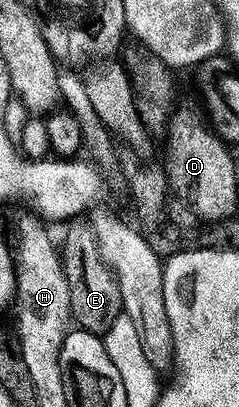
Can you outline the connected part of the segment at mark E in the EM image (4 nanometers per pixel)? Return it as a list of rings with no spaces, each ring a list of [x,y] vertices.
[[[75,218],[65,225],[66,233],[62,240],[60,236],[62,269],[68,282],[71,321],[83,332],[102,336],[112,326],[112,322],[116,322],[116,318],[123,315],[120,286],[104,258],[100,258],[93,227],[84,221],[85,219]]]

